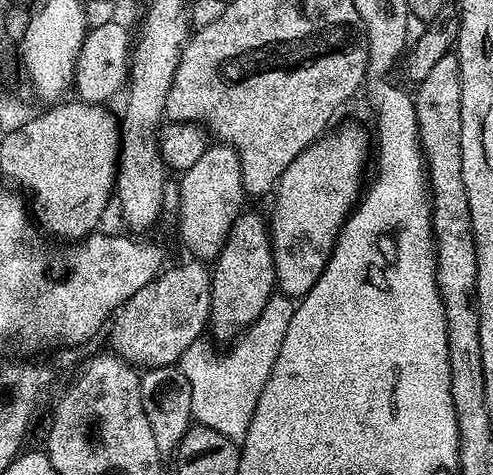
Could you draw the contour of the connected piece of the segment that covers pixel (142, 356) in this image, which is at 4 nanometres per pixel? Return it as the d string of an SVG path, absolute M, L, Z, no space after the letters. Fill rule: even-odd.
M187 260L181 266L165 269L146 288L138 288L134 296L130 296L120 305L119 310L112 315L110 327L112 335L108 342L111 353L124 359L136 368L151 368L153 366L171 366L179 363L180 357L190 348L190 344L201 341L205 333L208 312L210 310L210 288L212 287L212 275L209 267L200 260Z

